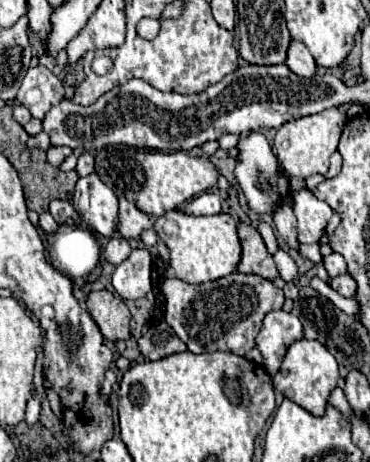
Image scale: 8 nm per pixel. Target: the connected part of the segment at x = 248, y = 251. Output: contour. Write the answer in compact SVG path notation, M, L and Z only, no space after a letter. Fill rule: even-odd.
M247 223L237 225L239 241L241 241L241 261L237 265L239 273L255 273L265 279L279 277L273 257L267 253L265 243L257 229Z

